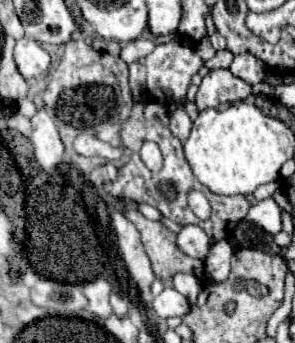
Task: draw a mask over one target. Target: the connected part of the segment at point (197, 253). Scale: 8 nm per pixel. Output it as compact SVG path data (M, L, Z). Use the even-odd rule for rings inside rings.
M185 225L179 233L177 233L177 247L195 259L205 259L209 253L209 239L205 235L205 231L197 225Z

